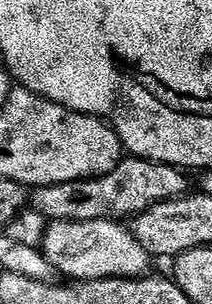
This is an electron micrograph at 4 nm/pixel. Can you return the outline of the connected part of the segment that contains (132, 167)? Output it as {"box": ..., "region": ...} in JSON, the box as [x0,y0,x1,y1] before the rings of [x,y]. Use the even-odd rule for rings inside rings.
{"box":[30,156,188,222],"region":[[[128,156],[119,162],[109,175],[101,175],[84,181],[73,183],[57,183],[56,185],[40,185],[30,194],[30,208],[45,215],[48,222],[53,221],[88,221],[89,219],[130,219],[141,211],[153,207],[162,201],[172,201],[175,197],[184,196],[187,189],[188,174],[174,165],[158,165],[156,161],[142,161],[139,157]]]}

